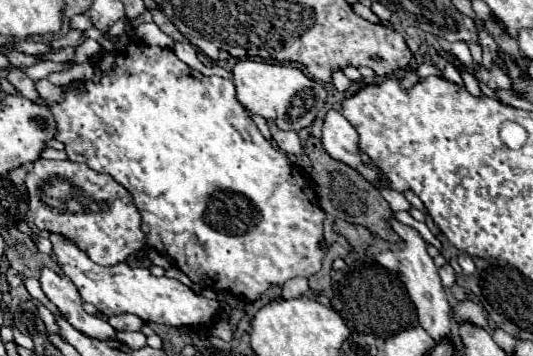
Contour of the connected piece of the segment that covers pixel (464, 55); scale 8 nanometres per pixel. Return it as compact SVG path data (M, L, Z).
M436 36L436 39L442 49L454 54L454 56L466 66L468 71L472 72L475 70L475 62L467 44L460 41L449 43L443 38L438 38L438 36Z

